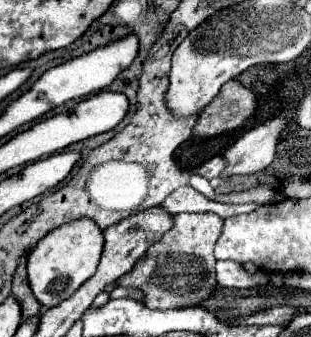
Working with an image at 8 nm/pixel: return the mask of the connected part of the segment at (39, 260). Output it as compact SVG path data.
M81 218L59 226L59 230L49 232L29 254L27 258L27 276L33 296L43 308L53 308L65 298L69 298L85 280L95 274L99 256L103 250L103 232L97 224Z

